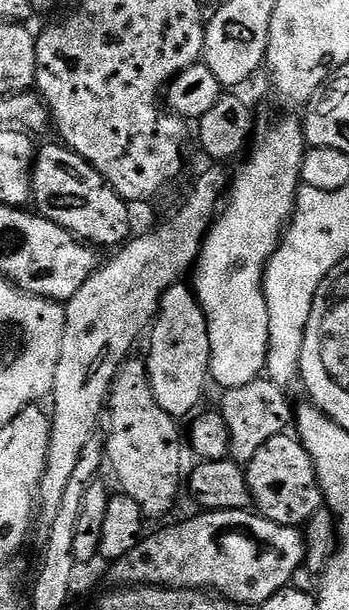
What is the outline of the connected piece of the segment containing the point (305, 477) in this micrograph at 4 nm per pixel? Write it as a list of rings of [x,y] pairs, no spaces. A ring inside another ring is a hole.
[[[289,433],[272,436],[272,440],[268,440],[268,444],[264,444],[264,448],[260,448],[260,452],[256,452],[256,456],[252,456],[252,460],[245,463],[244,469],[253,509],[263,518],[272,520],[276,524],[302,528],[312,516],[312,512],[323,509],[324,499],[314,461],[312,456],[308,456],[308,452],[297,437],[291,436]]]

